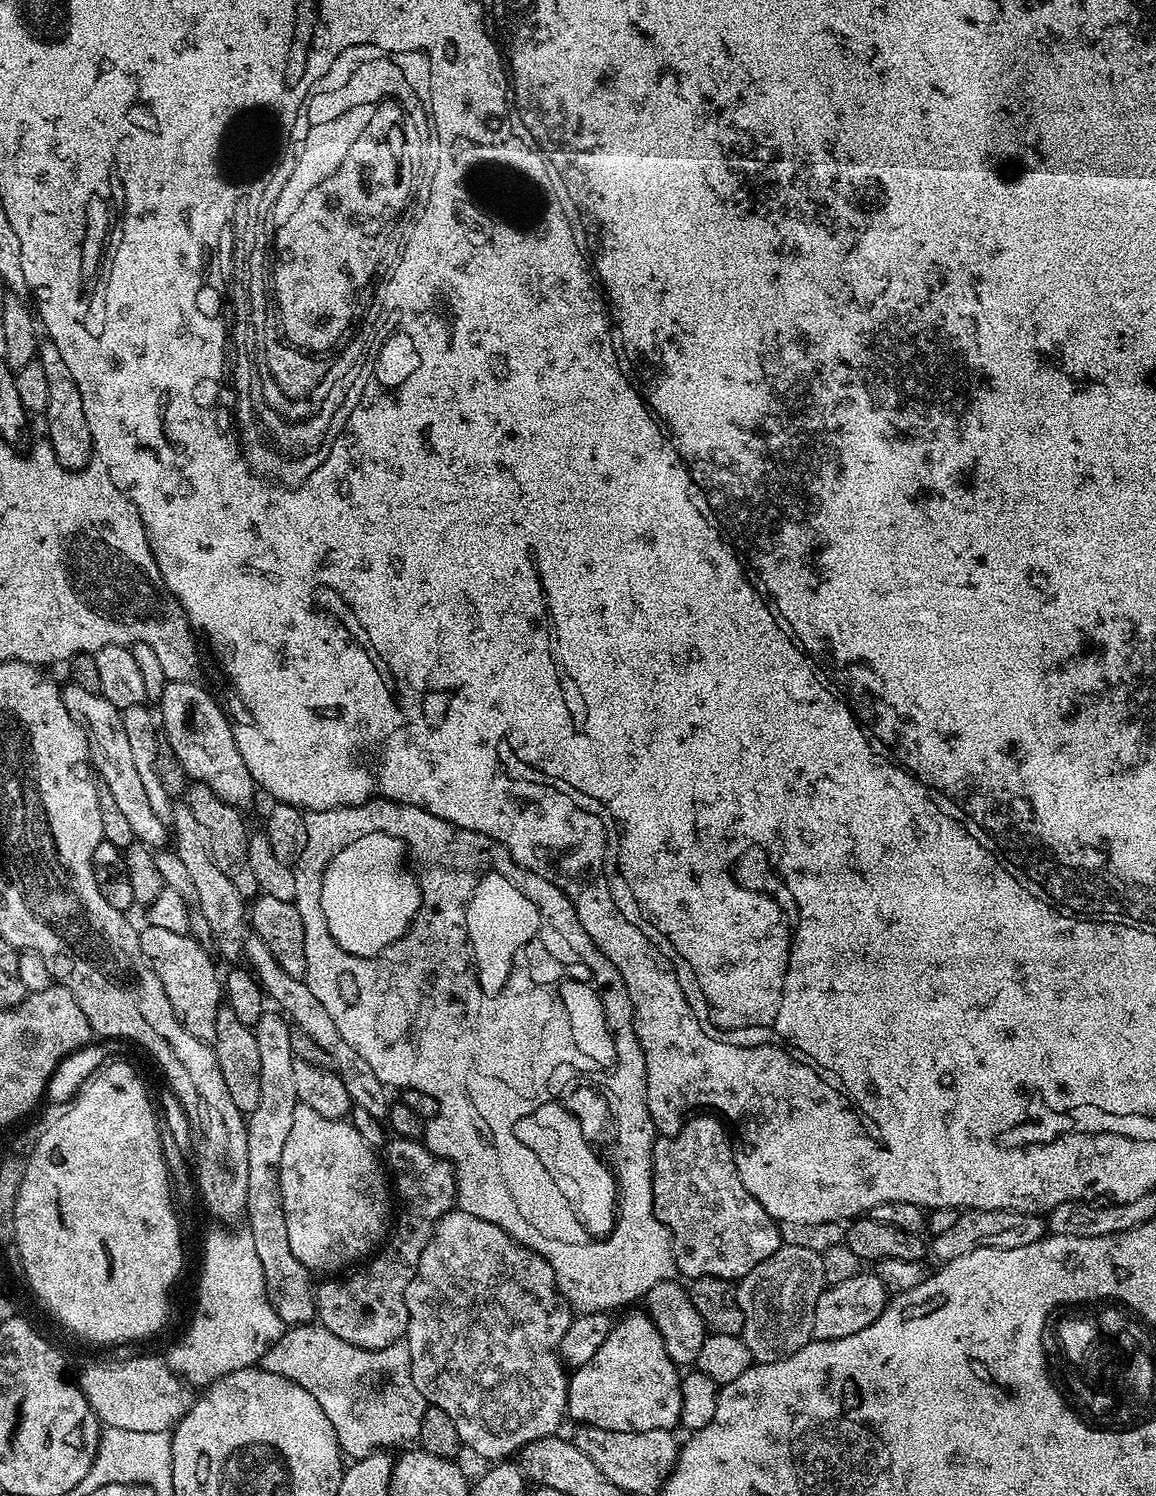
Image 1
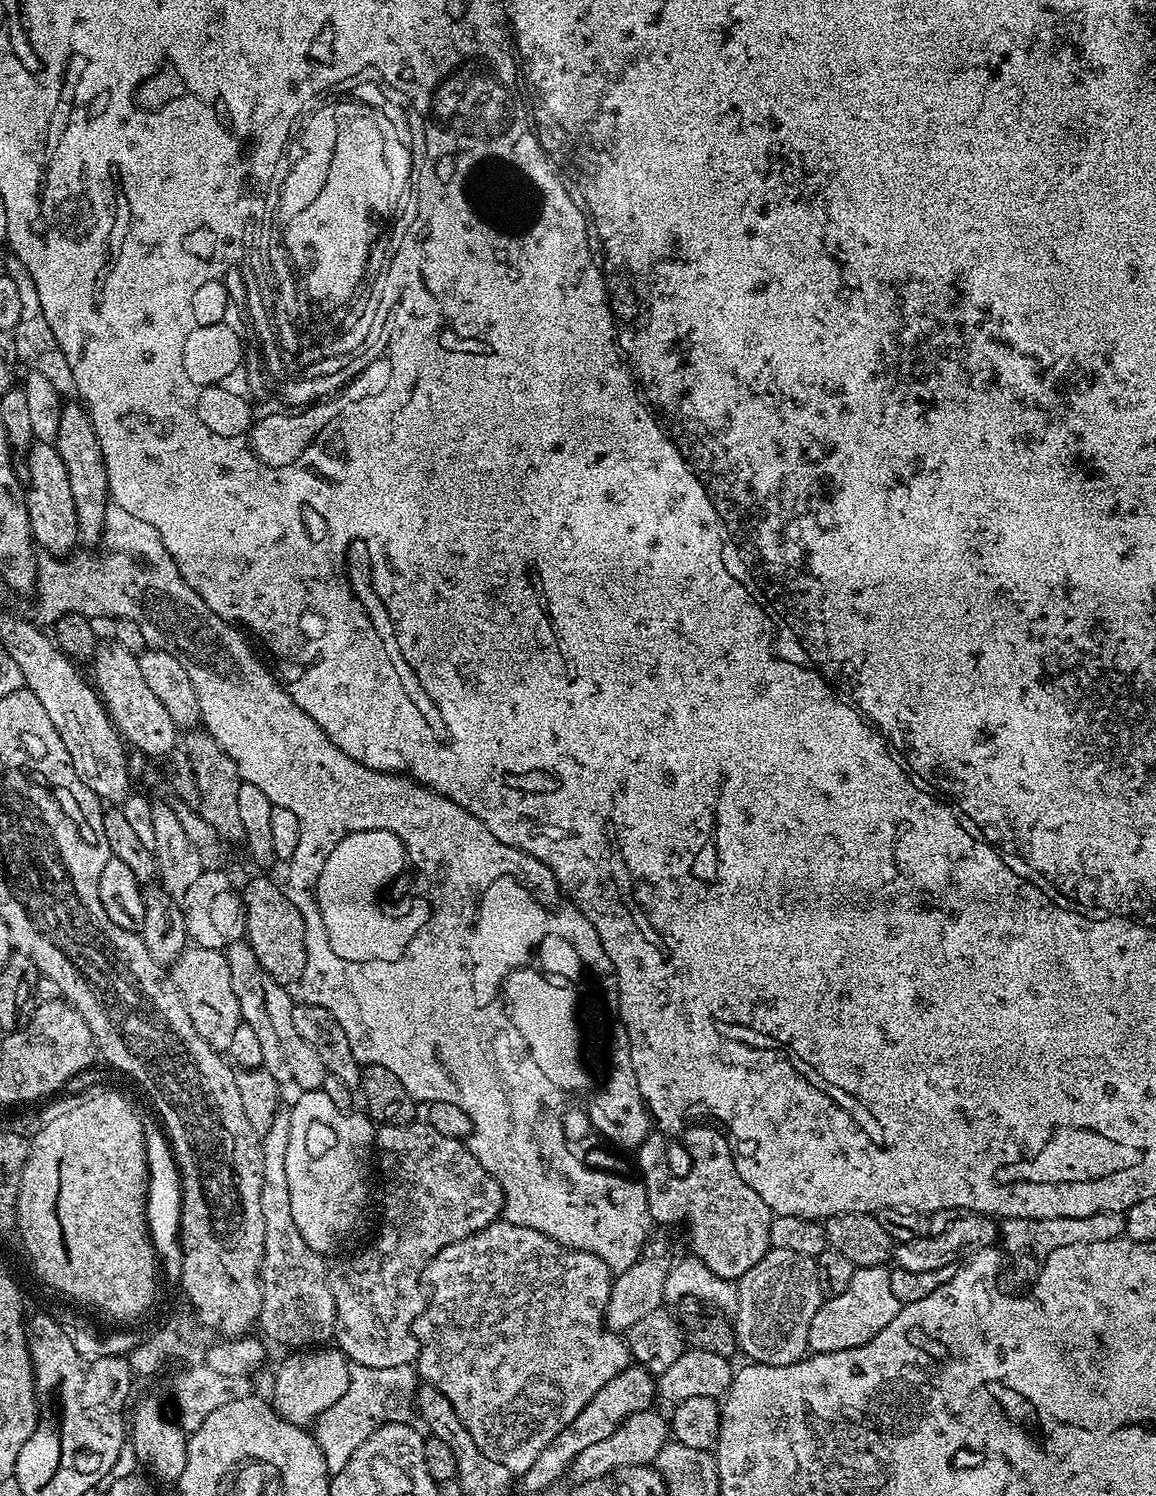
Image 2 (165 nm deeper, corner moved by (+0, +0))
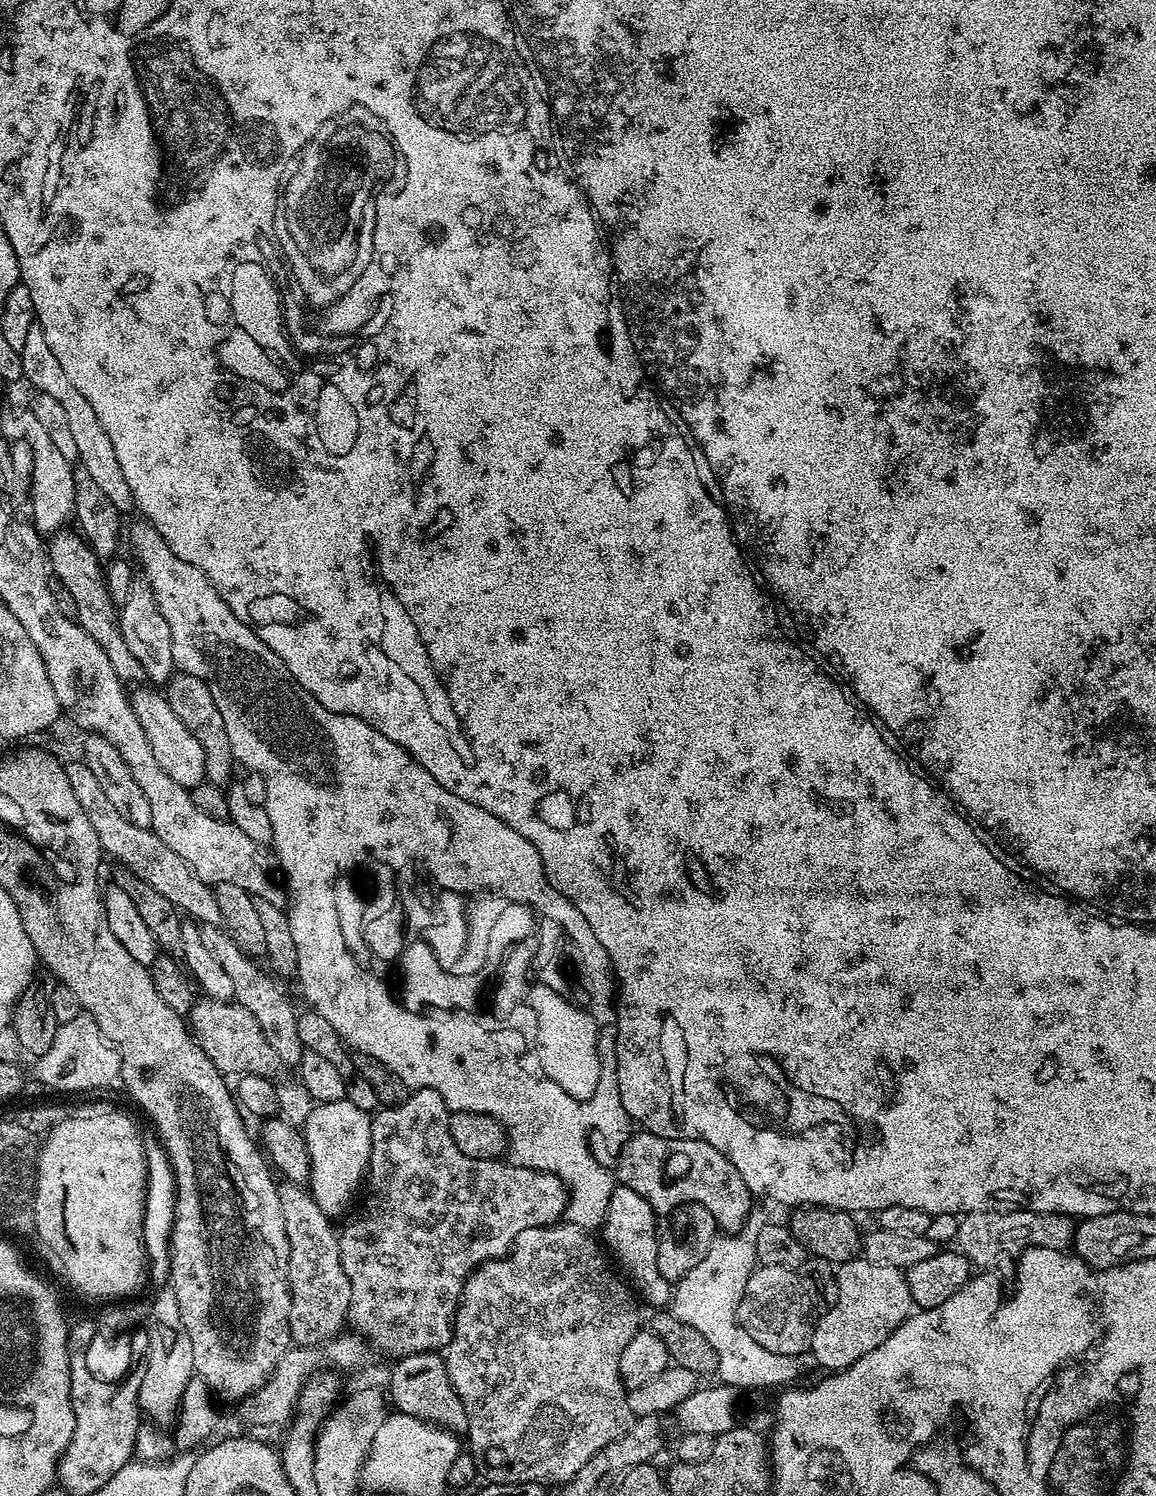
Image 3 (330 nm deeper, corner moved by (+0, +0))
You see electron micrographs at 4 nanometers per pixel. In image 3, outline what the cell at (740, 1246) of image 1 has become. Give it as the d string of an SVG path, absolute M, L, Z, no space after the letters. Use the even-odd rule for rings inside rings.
M643 1130L637 1133L623 1141L620 1161L614 1167L615 1179L623 1187L646 1198L657 1214L672 1214L684 1204L697 1204L714 1214L721 1233L739 1232L754 1211L754 1197L746 1182L742 1182L742 1174L738 1174L724 1153L704 1140L667 1140Z

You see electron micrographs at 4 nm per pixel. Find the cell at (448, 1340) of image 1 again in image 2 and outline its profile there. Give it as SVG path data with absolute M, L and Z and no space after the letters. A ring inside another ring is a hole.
M501 1218L495 1224L487 1224L482 1230L471 1232L466 1238L446 1246L428 1264L428 1269L424 1271L424 1280L430 1289L426 1306L420 1316L416 1319L416 1337L420 1343L420 1355L417 1356L415 1367L418 1369L418 1376L423 1383L432 1384L441 1394L454 1406L458 1418L470 1430L470 1438L486 1454L486 1458L494 1458L494 1462L502 1462L506 1470L513 1474L523 1474L530 1470L534 1458L582 1414L586 1402L610 1382L610 1378L618 1375L622 1369L629 1367L630 1353L625 1337L618 1332L608 1331L604 1322L604 1307L610 1298L610 1290L614 1279L613 1272L604 1262L592 1252L577 1252L571 1248L560 1244L557 1240L552 1240L548 1236L543 1236L538 1230L530 1230L526 1226L509 1224L507 1220Z

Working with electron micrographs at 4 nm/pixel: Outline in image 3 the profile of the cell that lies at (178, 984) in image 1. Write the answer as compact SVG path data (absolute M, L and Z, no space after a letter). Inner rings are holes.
M200 999L192 1005L190 1028L210 1062L214 1062L214 1066L225 1077L239 1078L246 1074L258 1074L272 1078L276 1071L281 1071L280 1059L274 1054L270 1042L266 1042L262 1028L250 1010L227 1000Z

